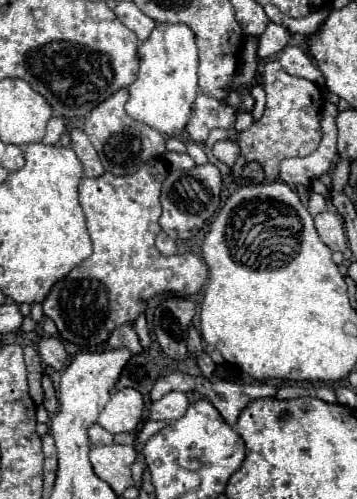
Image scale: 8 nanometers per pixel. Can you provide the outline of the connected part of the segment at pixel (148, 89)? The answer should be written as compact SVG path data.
M157 24L151 36L139 46L139 76L129 86L127 114L161 134L179 136L191 116L191 104L197 98L197 46L195 34L187 24Z

